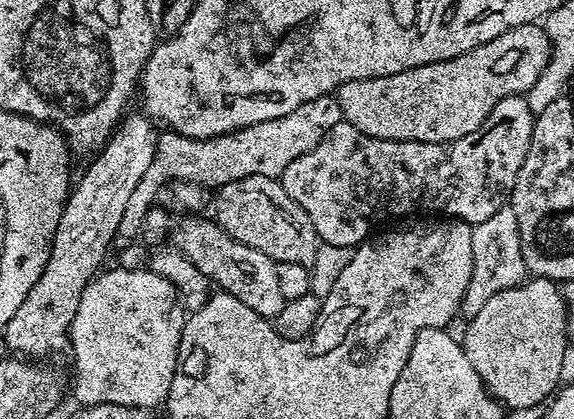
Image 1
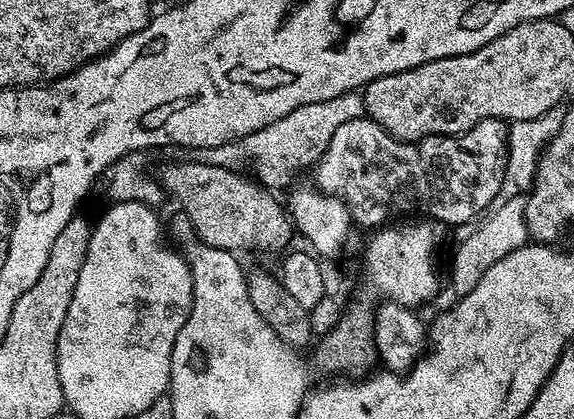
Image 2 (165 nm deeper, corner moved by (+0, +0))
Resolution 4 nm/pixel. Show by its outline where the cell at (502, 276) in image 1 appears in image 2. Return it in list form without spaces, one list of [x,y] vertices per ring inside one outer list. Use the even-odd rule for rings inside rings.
[[[515,196],[509,200],[499,201],[473,227],[470,238],[461,240],[455,245],[456,253],[452,256],[452,288],[456,291],[457,297],[470,294],[470,290],[474,290],[474,286],[478,286],[482,274],[486,274],[486,270],[490,270],[490,266],[494,266],[494,262],[506,258],[506,254],[529,243],[530,237],[526,226],[527,205],[527,199],[524,196]]]

